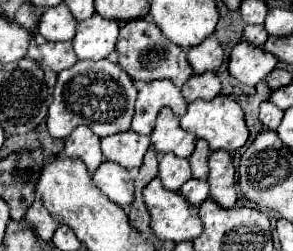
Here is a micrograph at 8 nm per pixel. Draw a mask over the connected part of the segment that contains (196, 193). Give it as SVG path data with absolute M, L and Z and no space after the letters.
M191 178L189 182L185 182L185 186L181 186L179 192L187 198L189 204L199 206L203 200L209 198L209 184L207 184L207 180L195 180L195 178Z

